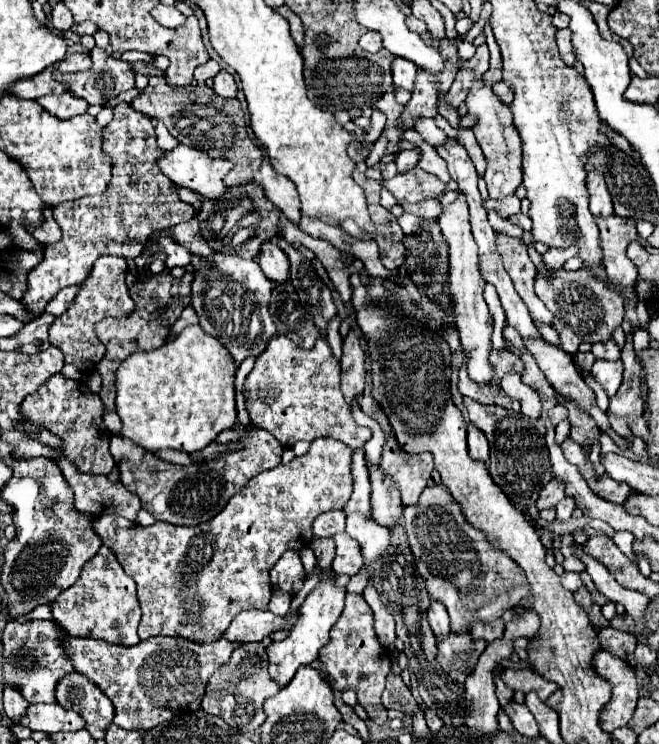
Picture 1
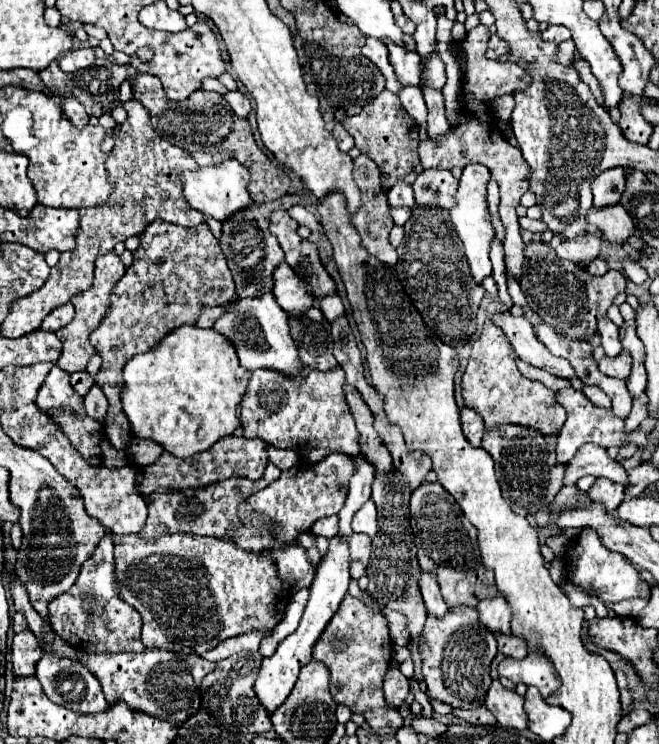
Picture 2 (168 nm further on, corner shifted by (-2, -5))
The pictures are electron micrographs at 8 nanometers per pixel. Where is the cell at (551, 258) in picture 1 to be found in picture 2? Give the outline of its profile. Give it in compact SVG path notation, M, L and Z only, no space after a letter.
M581 234L581 238L573 238L571 242L563 242L557 248L557 256L587 266L593 258L599 256L601 250L601 234Z

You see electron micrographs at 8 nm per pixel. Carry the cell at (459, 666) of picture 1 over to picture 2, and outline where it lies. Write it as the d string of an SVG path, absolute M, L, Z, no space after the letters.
M457 606L445 612L445 618L433 618L427 614L425 628L421 632L421 660L423 678L427 682L427 696L435 698L451 708L477 710L485 702L485 694L491 686L489 666L497 654L497 640L493 632L481 624L479 612L473 606Z

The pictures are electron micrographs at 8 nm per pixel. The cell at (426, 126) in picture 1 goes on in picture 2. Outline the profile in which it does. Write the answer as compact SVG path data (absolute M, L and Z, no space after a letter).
M403 86L399 92L399 100L403 108L409 112L409 116L423 126L427 122L427 106L423 100L423 92L419 86Z

